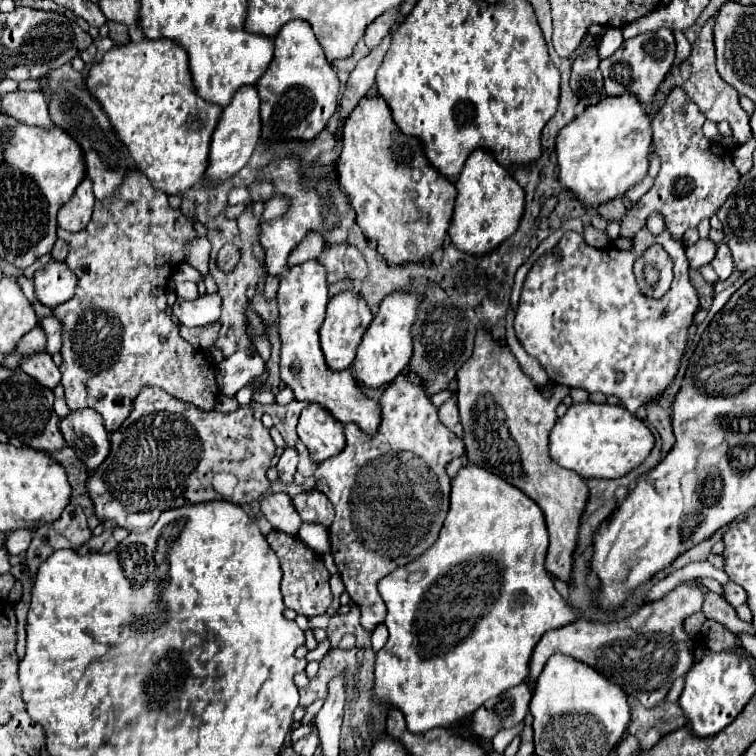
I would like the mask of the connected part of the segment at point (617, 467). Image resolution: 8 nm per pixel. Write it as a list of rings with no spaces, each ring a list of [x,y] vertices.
[[[593,402],[573,404],[553,426],[549,440],[553,462],[575,470],[581,478],[623,478],[637,468],[655,446],[651,430],[627,408]]]

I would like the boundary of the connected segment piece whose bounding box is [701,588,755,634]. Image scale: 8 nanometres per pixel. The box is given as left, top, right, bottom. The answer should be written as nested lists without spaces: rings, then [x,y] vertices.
[[[703,588],[703,608],[701,608],[701,612],[705,614],[705,618],[717,620],[719,624],[723,624],[731,632],[751,632],[751,634],[755,634],[751,624],[737,618],[735,610],[723,600],[723,596],[719,596],[719,594],[715,594],[707,588]]]

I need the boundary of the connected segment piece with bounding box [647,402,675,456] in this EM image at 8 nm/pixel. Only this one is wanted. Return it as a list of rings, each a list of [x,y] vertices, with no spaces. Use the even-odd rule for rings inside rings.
[[[657,402],[653,404],[647,404],[647,414],[649,414],[649,422],[657,428],[657,432],[661,434],[661,440],[663,440],[663,456],[673,448],[675,444],[675,434],[673,434],[673,428],[671,428],[671,414],[669,410],[661,408]]]

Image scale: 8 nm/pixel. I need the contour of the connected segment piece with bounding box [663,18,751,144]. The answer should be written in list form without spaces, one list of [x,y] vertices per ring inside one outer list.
[[[709,18],[705,22],[705,26],[701,28],[697,40],[693,42],[693,50],[689,54],[689,58],[685,62],[681,62],[679,66],[673,66],[667,74],[667,78],[663,82],[677,82],[689,98],[695,100],[695,104],[699,106],[699,110],[705,114],[707,120],[711,122],[721,122],[727,120],[731,124],[733,136],[737,138],[737,142],[747,142],[751,138],[751,126],[749,126],[749,114],[739,106],[739,96],[735,92],[735,88],[731,88],[727,82],[721,80],[721,76],[717,74],[715,68],[715,46],[711,40],[711,22],[713,18]]]

